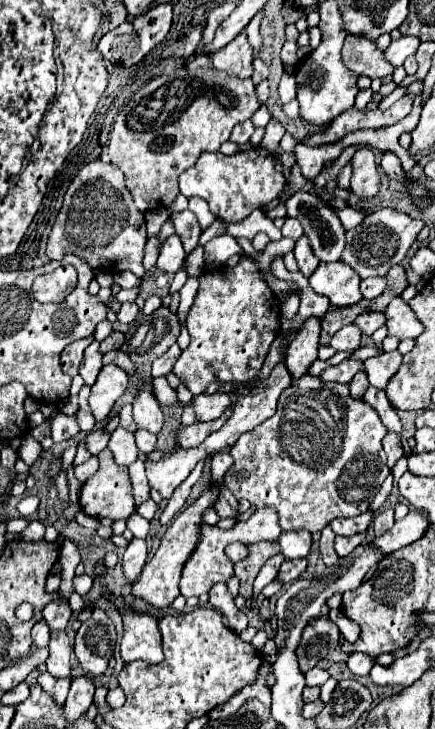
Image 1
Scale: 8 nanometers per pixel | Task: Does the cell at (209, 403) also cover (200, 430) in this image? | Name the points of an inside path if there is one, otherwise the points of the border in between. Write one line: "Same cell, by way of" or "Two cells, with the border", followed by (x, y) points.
Two cells, with the border (196, 421), (210, 422), (213, 420), (217, 420), (217, 418), (221, 417), (221, 414), (229, 406), (232, 406)

